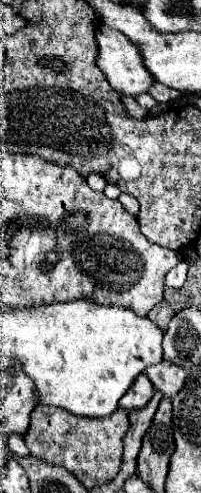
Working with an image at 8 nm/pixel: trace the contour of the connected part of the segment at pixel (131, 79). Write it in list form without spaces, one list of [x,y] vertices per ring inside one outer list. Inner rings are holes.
[[[108,26],[98,30],[96,40],[98,66],[104,70],[110,86],[126,96],[148,92],[148,88],[154,84],[154,78],[142,62],[140,48],[120,30],[112,30]]]

